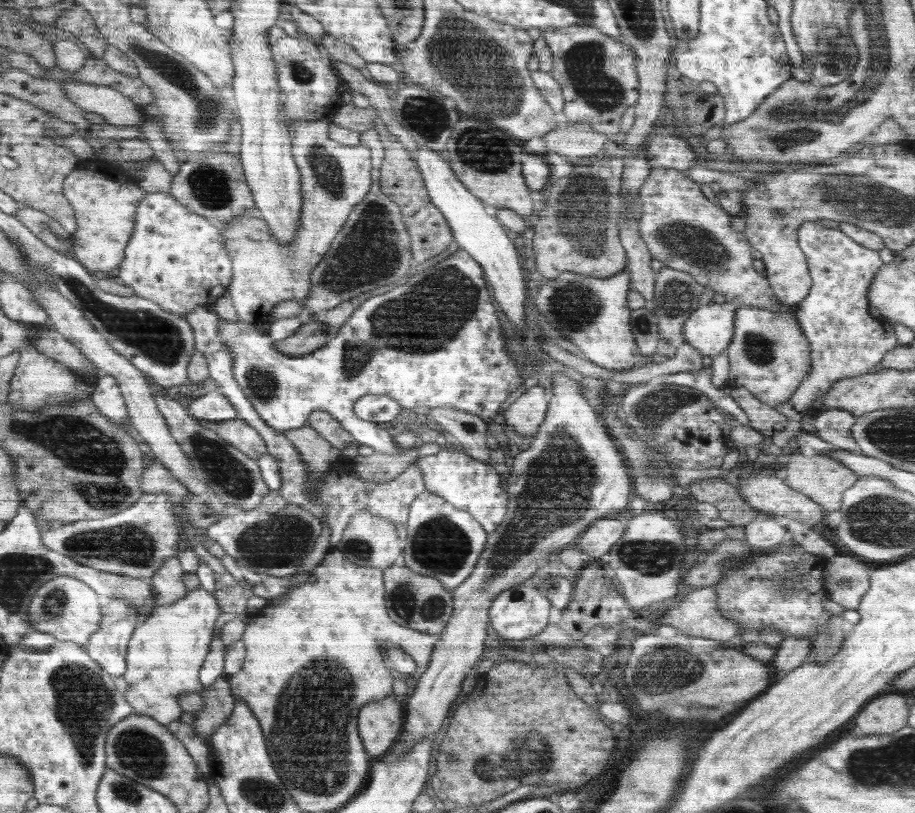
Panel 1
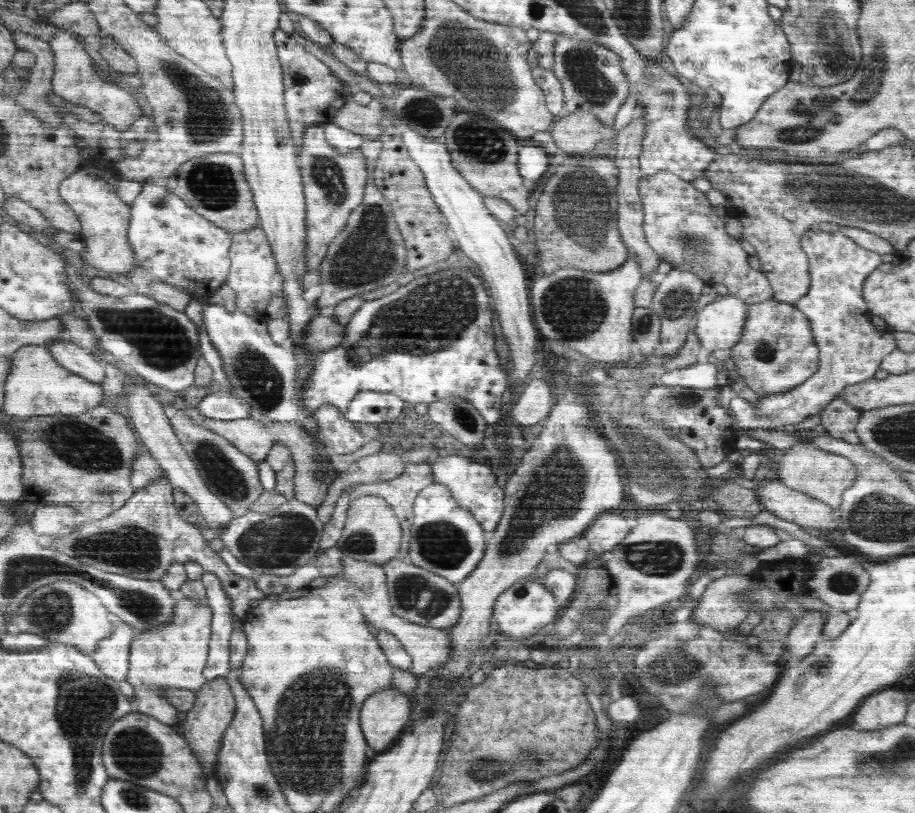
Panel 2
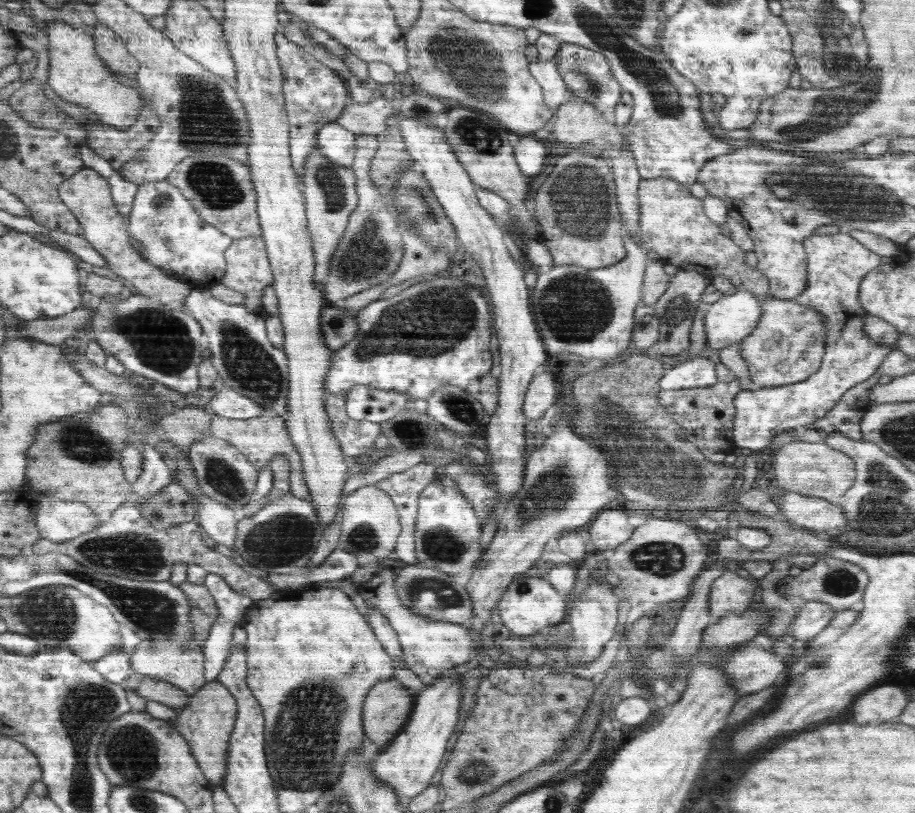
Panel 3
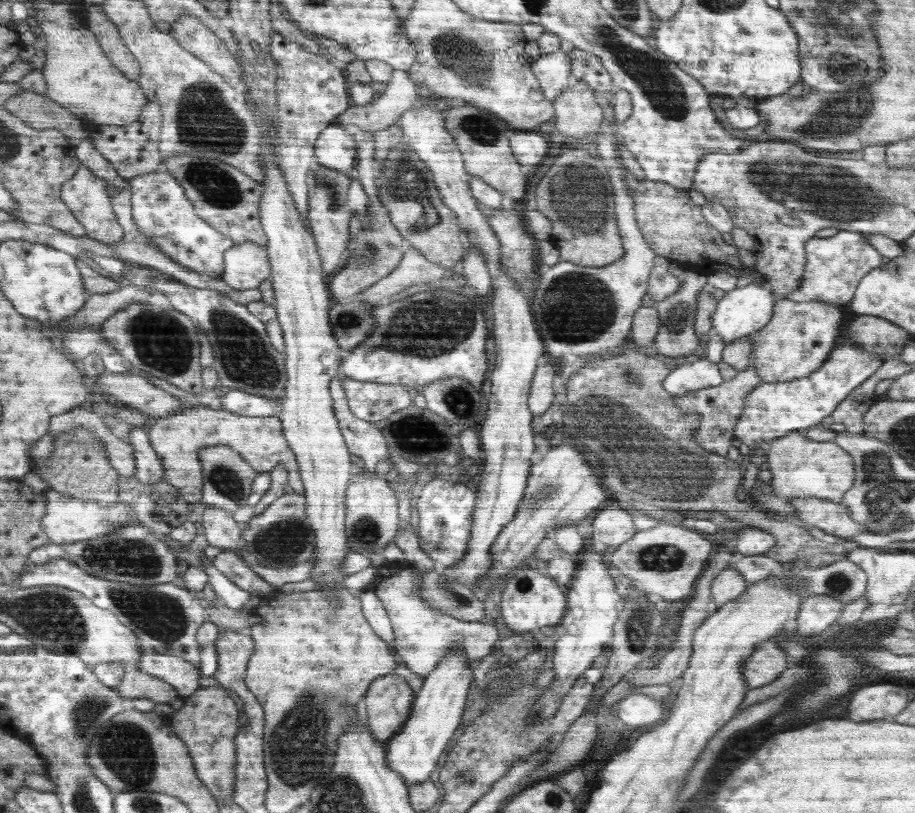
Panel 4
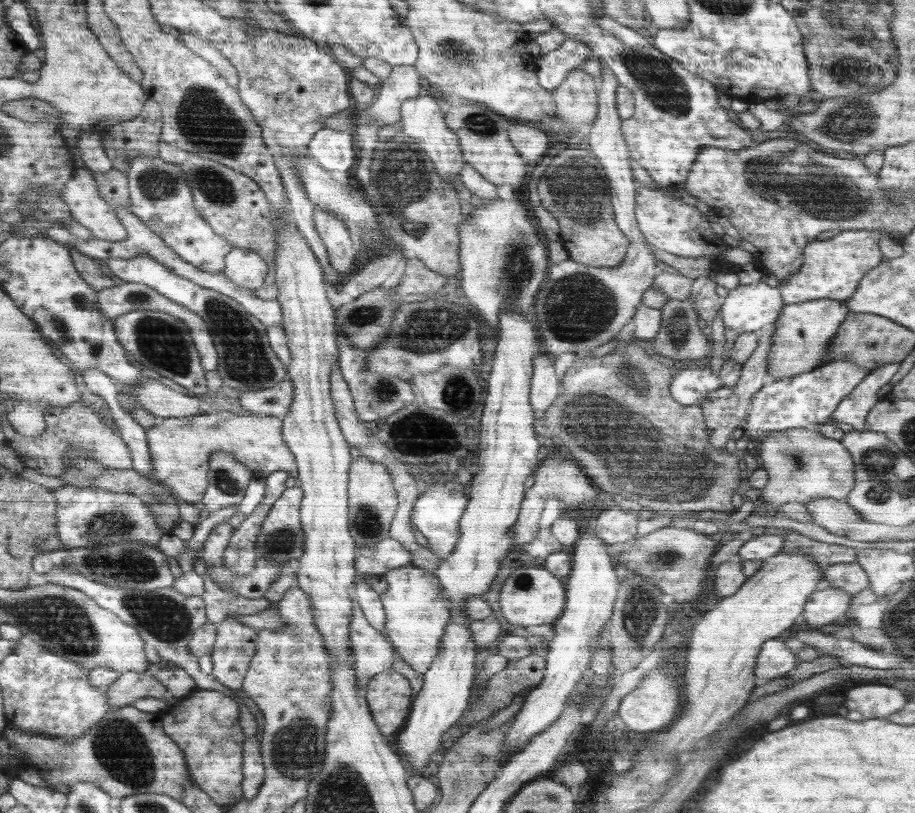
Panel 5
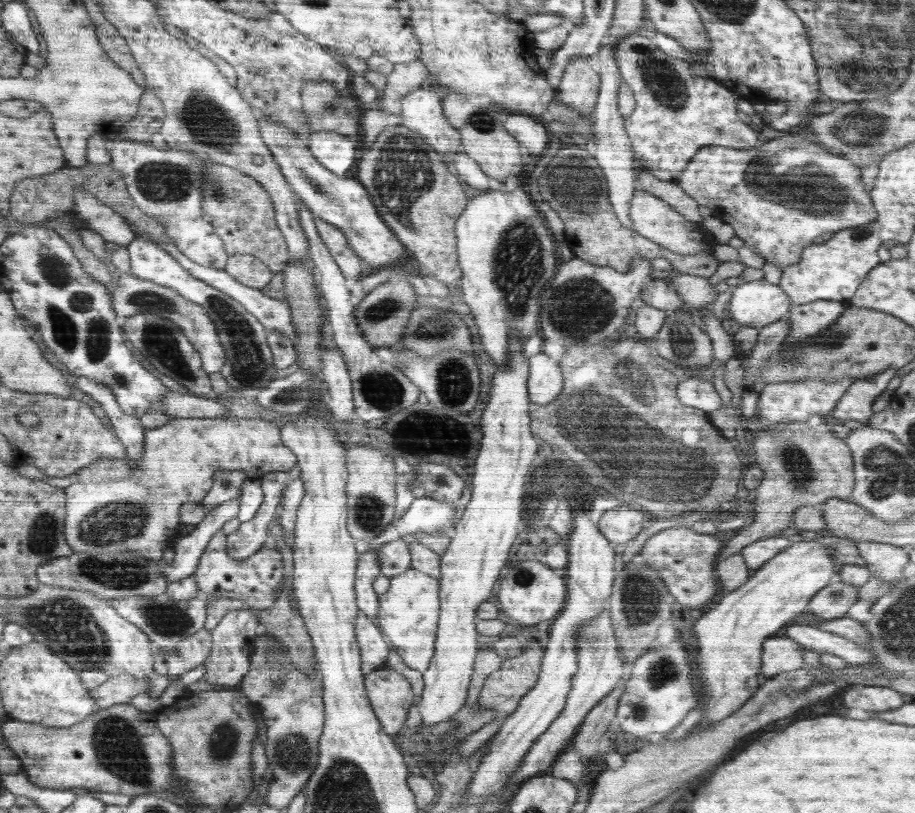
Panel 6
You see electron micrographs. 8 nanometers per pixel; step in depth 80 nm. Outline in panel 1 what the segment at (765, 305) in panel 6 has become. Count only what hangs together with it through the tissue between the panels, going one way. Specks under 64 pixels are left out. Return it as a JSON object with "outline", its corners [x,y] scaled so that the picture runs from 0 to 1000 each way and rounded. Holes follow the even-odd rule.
{"outline":[[[795,373],[764,376],[748,395],[745,413],[767,438],[783,438],[798,423],[802,390],[803,381]]]}

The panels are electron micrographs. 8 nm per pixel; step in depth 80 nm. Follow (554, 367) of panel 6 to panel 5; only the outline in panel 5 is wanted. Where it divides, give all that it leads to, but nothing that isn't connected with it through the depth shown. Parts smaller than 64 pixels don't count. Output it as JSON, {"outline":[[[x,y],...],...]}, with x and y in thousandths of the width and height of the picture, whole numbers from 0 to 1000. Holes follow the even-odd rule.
{"outline":[[[598,435],[585,440],[585,456],[581,467],[581,481],[578,486],[585,506],[600,502],[614,483],[614,469],[608,461],[604,444]]]}

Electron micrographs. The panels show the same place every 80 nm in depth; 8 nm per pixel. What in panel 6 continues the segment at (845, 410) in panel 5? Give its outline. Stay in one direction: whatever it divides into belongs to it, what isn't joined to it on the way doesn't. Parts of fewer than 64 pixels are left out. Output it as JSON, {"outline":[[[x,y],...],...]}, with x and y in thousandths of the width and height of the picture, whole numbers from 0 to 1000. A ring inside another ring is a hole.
{"outline":[[[968,454],[958,461],[936,466],[907,509],[918,520],[930,517],[946,520],[953,512],[955,493],[978,460],[980,460],[980,454]]]}

